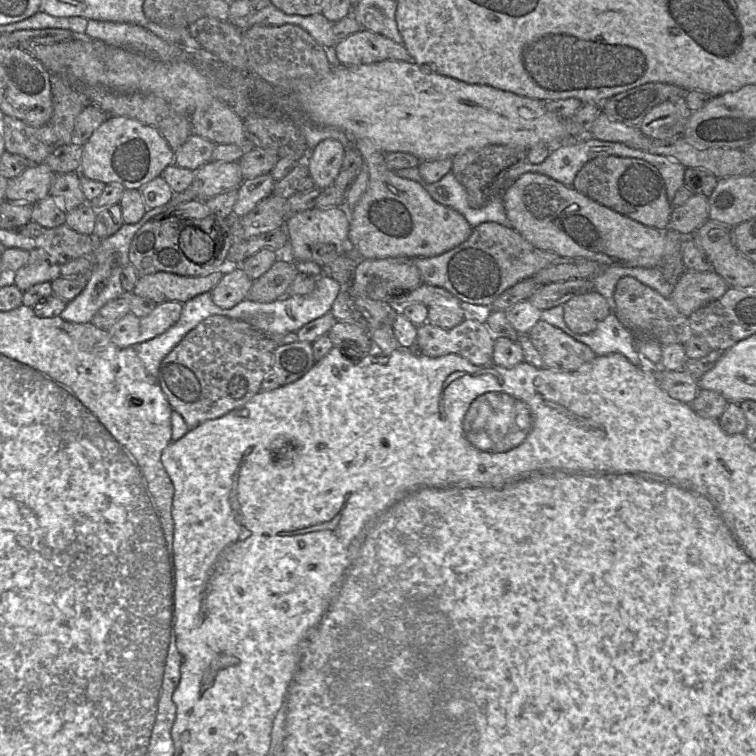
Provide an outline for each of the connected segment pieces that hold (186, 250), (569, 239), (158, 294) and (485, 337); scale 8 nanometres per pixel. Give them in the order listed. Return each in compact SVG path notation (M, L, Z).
M187 226L182 230L179 245L185 256L194 263L203 264L214 259L215 241L198 227Z
M525 173L503 192L511 228L534 247L562 258L586 258L603 266L659 267L665 231L645 226L545 175Z
M158 271L139 276L132 293L149 298L157 304L167 301L183 304L199 294L211 292L224 273L217 271L206 276L181 276Z
M472 315L466 317L459 325L445 330L425 322L417 327L417 338L414 349L428 357L440 357L447 354L459 355L474 365L493 363L493 349L495 337L487 328L483 319Z

